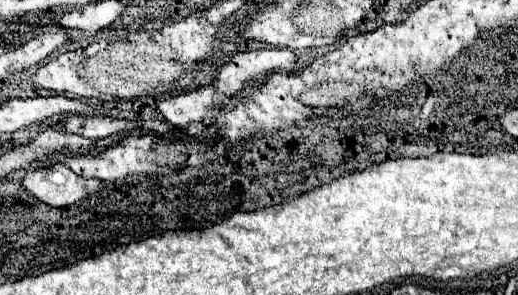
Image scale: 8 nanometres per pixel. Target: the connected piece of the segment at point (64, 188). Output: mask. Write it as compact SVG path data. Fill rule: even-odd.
M62 163L34 169L28 193L50 207L66 207L100 189L98 179L82 179Z

